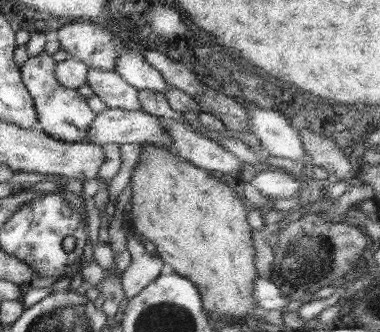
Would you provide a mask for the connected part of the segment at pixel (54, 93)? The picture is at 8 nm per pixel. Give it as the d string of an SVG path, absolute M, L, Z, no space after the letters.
M42 51L36 56L29 57L19 67L20 77L24 87L30 94L36 112L36 127L46 135L60 141L87 141L87 127L95 113L86 105L86 98L76 93L74 89L62 87L53 78L54 60Z

